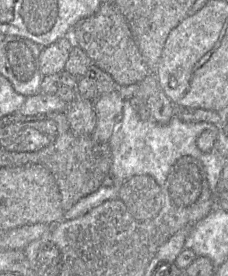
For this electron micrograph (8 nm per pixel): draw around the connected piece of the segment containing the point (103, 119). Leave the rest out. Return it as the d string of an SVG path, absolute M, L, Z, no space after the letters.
M119 89L104 94L94 101L97 114L96 128L91 135L99 142L109 142L114 127L123 119L123 106L125 99Z

